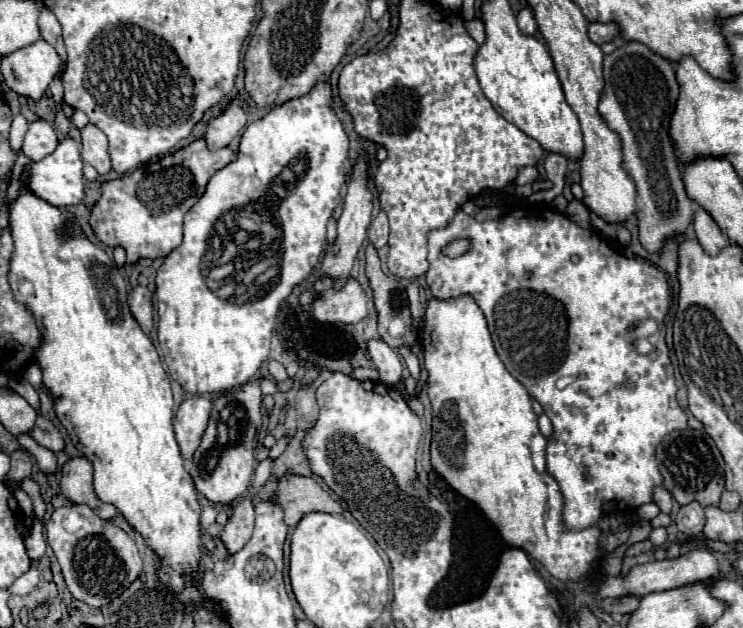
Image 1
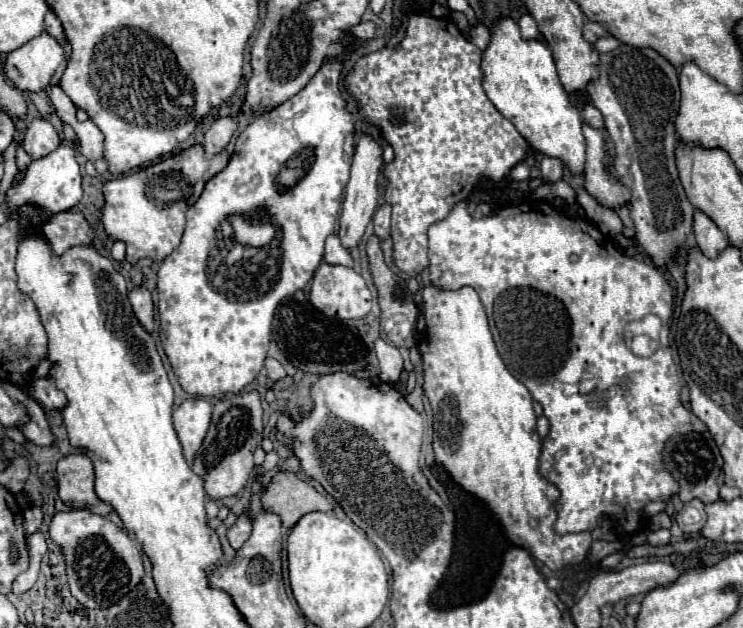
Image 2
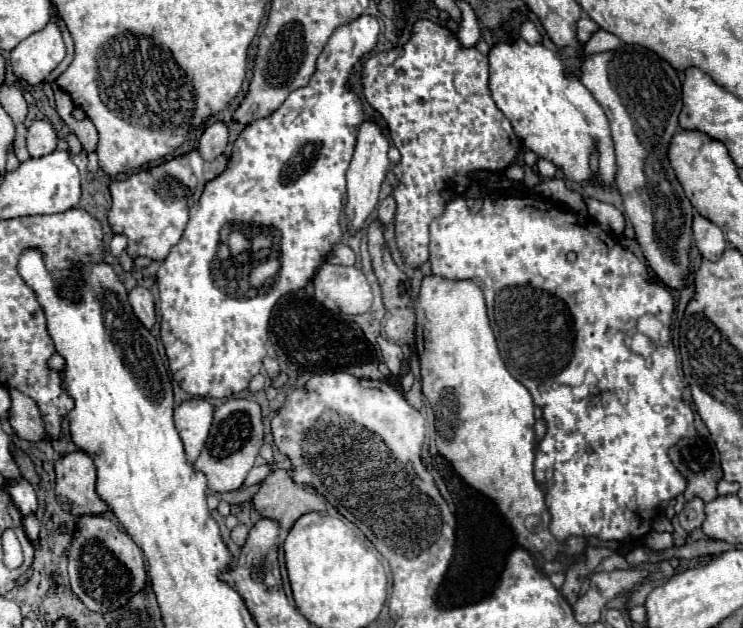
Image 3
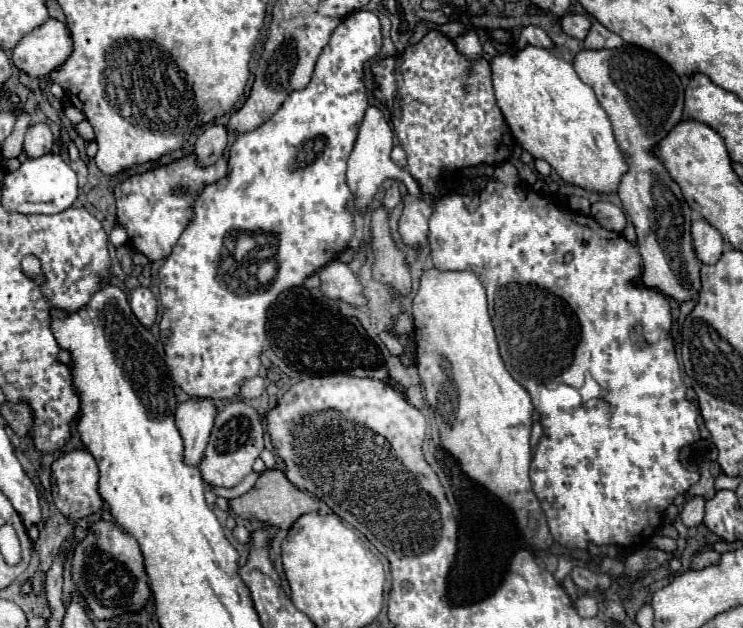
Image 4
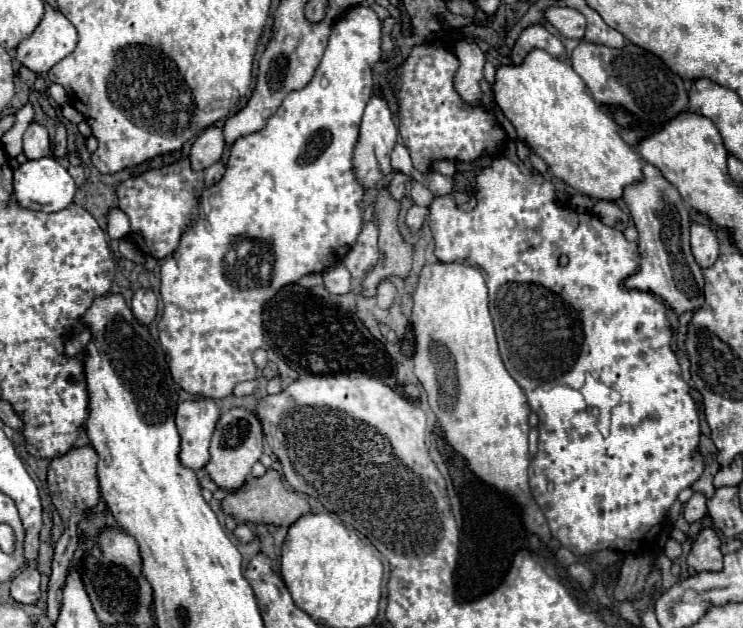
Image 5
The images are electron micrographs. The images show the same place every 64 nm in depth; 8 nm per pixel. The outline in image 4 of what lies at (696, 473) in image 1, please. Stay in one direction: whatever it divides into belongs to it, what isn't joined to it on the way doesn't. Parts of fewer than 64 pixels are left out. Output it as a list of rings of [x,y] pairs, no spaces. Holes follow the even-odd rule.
[[[698,440],[694,444],[688,444],[684,446],[684,450],[680,450],[680,462],[684,462],[686,468],[700,472],[700,480],[688,488],[686,496],[688,498],[702,496],[710,500],[716,494],[714,480],[722,474],[716,446],[710,440]]]

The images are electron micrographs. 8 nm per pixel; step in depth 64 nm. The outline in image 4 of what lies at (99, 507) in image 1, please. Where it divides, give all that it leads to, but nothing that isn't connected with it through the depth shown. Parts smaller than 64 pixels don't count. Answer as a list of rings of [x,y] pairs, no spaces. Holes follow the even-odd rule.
[[[88,450],[66,452],[58,460],[54,460],[54,464],[52,464],[52,496],[54,496],[54,504],[58,506],[58,510],[72,524],[84,516],[90,516],[90,514],[102,510],[104,502],[98,494],[98,468],[96,468],[96,460],[92,458],[92,454]]]

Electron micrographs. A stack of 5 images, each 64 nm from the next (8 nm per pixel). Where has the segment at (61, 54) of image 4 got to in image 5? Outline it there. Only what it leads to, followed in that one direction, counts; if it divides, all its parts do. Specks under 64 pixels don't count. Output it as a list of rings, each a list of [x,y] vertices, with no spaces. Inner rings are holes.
[[[46,4],[46,14],[38,28],[18,44],[16,60],[38,76],[44,76],[76,48],[76,42],[74,26],[64,14]]]

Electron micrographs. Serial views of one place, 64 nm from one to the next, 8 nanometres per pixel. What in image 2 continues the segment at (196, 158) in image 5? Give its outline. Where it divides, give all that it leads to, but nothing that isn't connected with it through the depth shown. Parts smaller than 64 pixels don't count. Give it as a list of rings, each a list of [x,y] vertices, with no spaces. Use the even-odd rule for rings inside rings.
[[[224,116],[224,118],[214,120],[212,126],[208,128],[208,132],[204,134],[204,142],[202,142],[206,156],[214,156],[220,150],[224,150],[236,128],[238,128],[238,120],[232,116]]]

